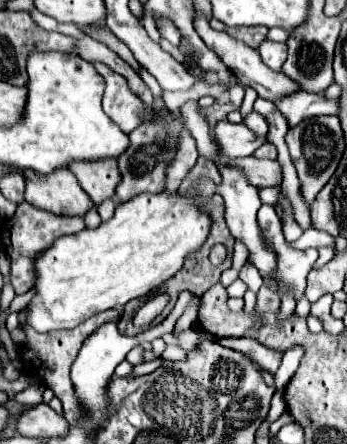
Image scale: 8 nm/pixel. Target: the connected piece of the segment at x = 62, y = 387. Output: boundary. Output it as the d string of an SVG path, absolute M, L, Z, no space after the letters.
M102 311L100 315L94 315L92 319L86 319L84 323L80 323L80 327L72 329L72 331L52 331L52 333L36 333L32 331L32 327L24 327L24 333L28 337L28 343L22 349L22 363L26 365L28 373L34 373L36 377L40 377L54 393L56 397L62 401L64 407L64 417L74 423L80 417L80 407L78 407L78 399L74 395L72 389L72 381L70 381L70 365L74 363L82 343L84 343L84 335L92 335L92 331L96 331L102 323L112 321L118 317L118 311Z

